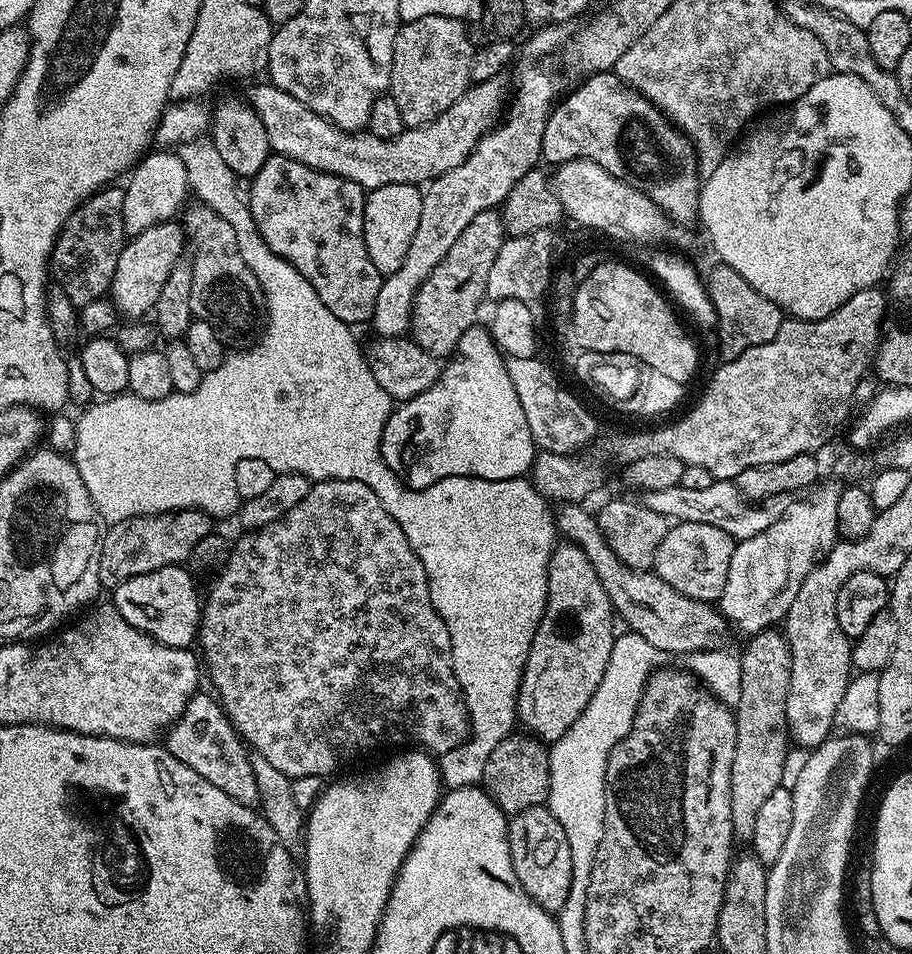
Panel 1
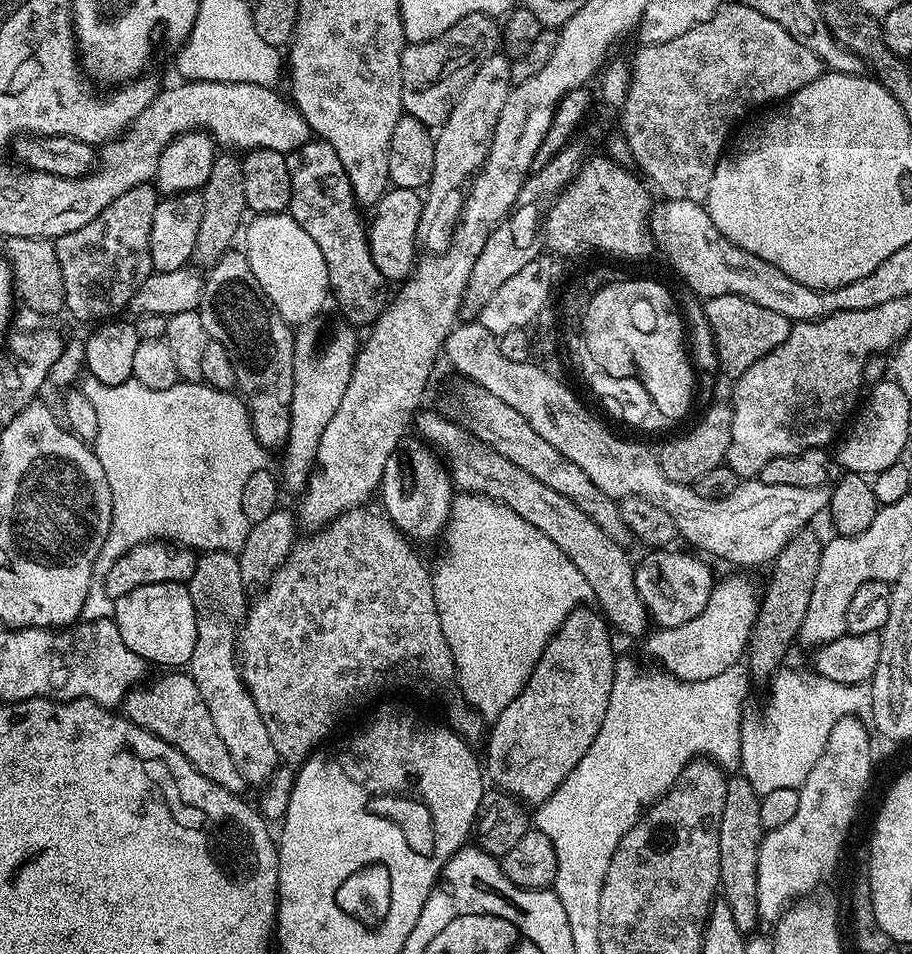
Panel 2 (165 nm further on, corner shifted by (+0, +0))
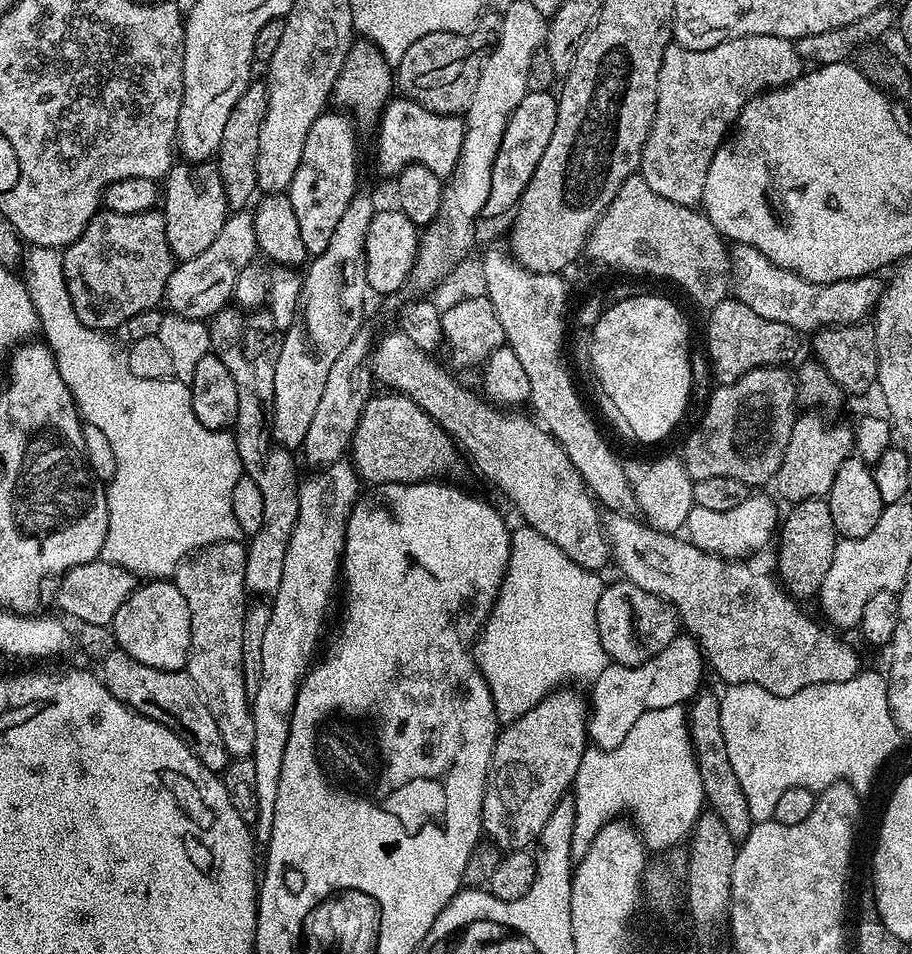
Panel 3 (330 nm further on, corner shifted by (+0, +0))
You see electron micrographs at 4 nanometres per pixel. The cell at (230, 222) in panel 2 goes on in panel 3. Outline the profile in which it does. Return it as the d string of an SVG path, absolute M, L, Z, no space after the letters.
M253 82L243 92L234 104L230 115L226 118L225 129L222 130L219 149L216 152L214 163L222 175L222 184L226 190L229 207L234 210L245 209L248 200L257 193L257 162L259 131L262 128L262 119L265 118L268 105L268 90L265 83Z

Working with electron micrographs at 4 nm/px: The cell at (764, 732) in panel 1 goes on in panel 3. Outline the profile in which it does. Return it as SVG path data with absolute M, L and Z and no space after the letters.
M827 499L803 500L791 505L788 517L783 517L778 528L780 549L776 552L776 568L780 571L779 583L792 598L815 597L820 591L830 562L834 562L834 550L838 543L834 518L830 518Z

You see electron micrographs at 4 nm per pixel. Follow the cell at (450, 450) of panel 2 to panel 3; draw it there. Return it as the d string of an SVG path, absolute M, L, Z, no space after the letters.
M373 395L366 402L352 435L350 463L368 484L418 484L444 478L456 464L457 445L409 396Z

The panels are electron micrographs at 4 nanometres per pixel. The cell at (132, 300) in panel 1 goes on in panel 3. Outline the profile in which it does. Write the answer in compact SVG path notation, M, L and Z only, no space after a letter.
M176 162L162 181L162 211L166 222L166 242L170 242L170 250L177 261L198 258L202 250L207 250L210 242L218 238L218 230L222 230L230 215L226 190L222 184L222 175L212 162Z

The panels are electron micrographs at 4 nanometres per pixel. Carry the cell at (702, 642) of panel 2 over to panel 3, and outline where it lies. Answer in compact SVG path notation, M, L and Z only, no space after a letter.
M686 634L677 635L655 660L641 666L632 668L610 662L590 690L589 739L605 751L617 748L642 714L691 701L701 689L702 670L703 652L696 640Z

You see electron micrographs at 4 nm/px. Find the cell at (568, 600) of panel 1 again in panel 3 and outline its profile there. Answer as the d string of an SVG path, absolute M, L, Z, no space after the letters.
M557 690L547 696L541 704L534 706L534 710L507 725L496 737L496 745L492 751L492 771L488 773L488 788L484 791L482 832L505 853L531 849L531 844L535 845L545 835L544 827L547 824L549 827L556 809L561 807L565 799L564 791L567 788L569 791L576 783L578 766L590 744L590 704L578 693L564 691L568 690Z

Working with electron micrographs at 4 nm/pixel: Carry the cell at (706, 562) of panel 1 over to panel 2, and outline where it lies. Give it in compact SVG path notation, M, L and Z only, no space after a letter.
M652 550L635 565L636 592L642 598L644 609L648 611L651 623L661 628L681 626L690 622L706 608L714 587L709 561L688 552L668 552L672 550Z

